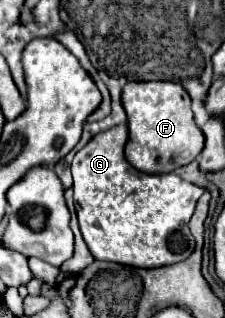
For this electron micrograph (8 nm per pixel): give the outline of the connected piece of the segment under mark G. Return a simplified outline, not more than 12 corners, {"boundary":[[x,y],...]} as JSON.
{"boundary":[[126,124],[72,160],[94,260],[182,262],[204,190],[124,158]]}

